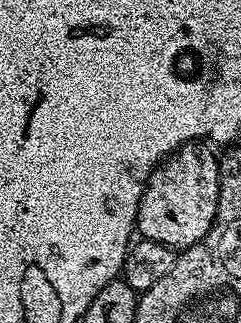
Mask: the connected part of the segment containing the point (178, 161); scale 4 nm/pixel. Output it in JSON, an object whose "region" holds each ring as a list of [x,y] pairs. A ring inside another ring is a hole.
{"region":[[[191,141],[183,143],[173,155],[155,167],[150,178],[145,180],[142,188],[142,200],[138,206],[138,221],[136,231],[143,239],[151,239],[175,249],[185,249],[195,247],[209,231],[209,227],[214,223],[214,218],[218,212],[218,194],[220,185],[218,184],[219,156],[214,156],[213,146],[202,141]]]}

